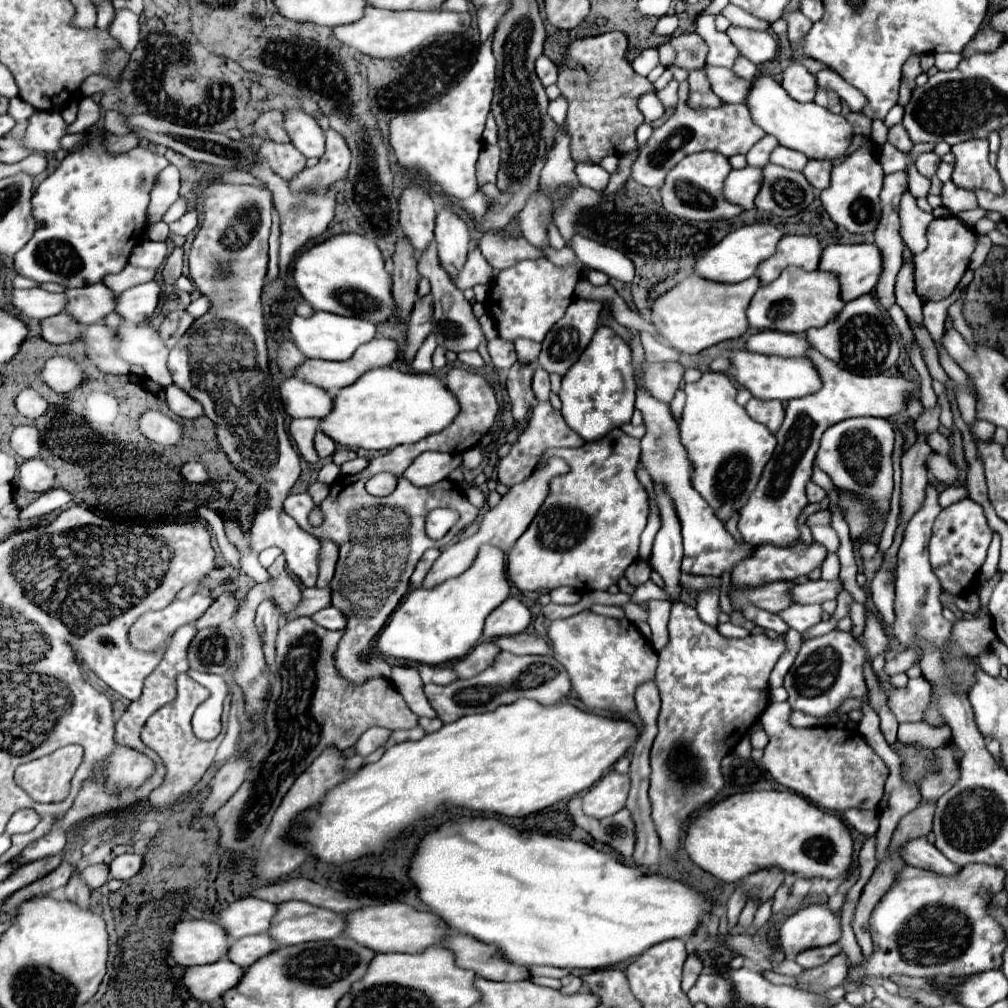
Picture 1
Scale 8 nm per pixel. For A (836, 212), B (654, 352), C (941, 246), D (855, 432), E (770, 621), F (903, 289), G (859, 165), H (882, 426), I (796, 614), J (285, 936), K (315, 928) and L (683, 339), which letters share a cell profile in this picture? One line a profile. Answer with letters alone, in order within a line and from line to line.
A G
B
C
D H
E
F
I
J K
L

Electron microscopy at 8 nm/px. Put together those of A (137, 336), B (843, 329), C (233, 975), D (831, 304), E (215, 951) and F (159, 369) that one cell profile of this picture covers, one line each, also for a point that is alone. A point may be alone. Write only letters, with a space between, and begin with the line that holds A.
A F
B
C
D
E

